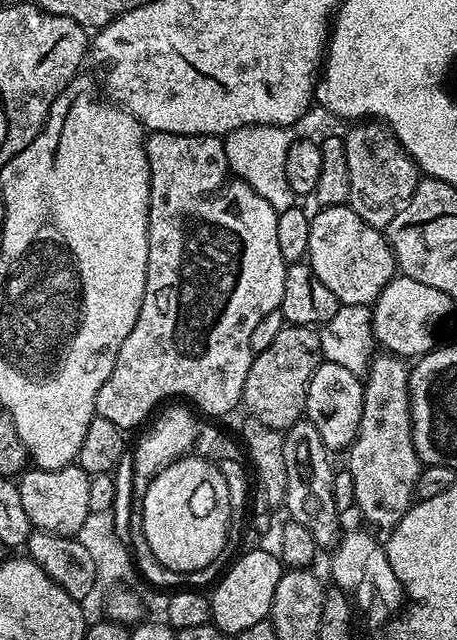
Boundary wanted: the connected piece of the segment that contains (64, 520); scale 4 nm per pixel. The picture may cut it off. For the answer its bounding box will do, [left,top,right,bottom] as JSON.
[19,463,91,537]

